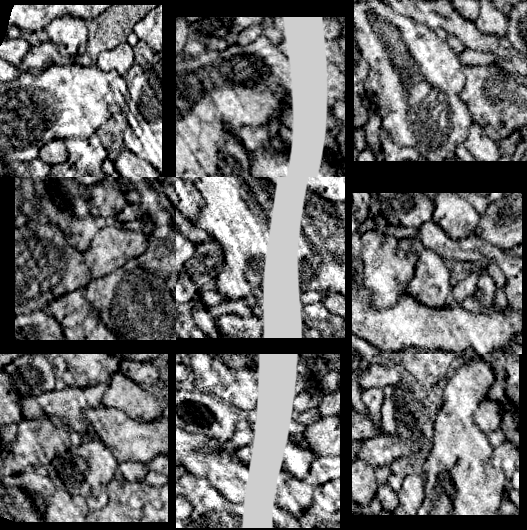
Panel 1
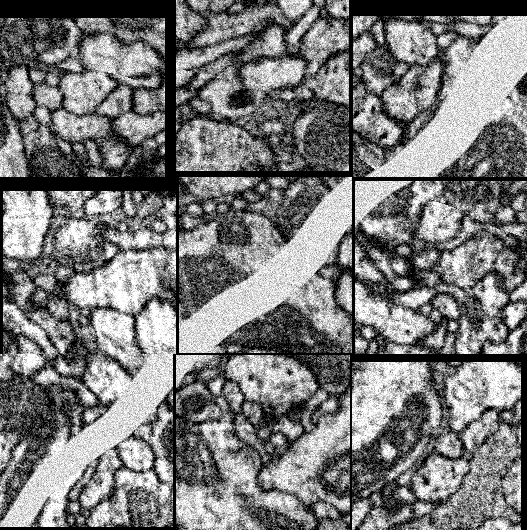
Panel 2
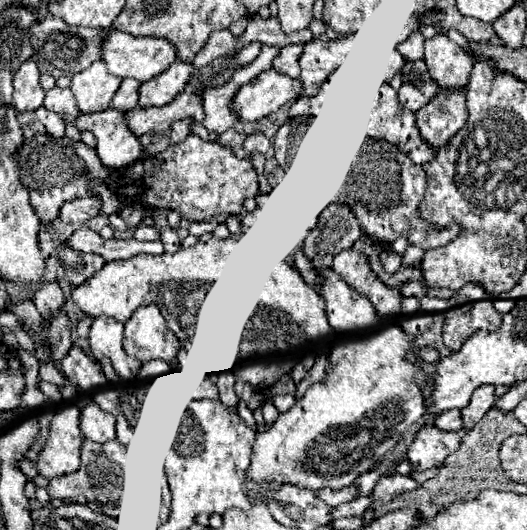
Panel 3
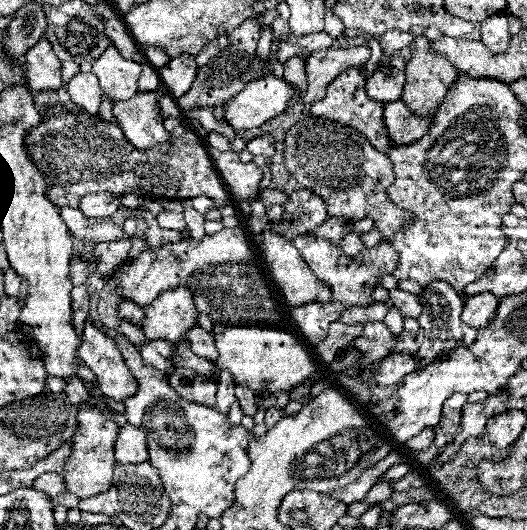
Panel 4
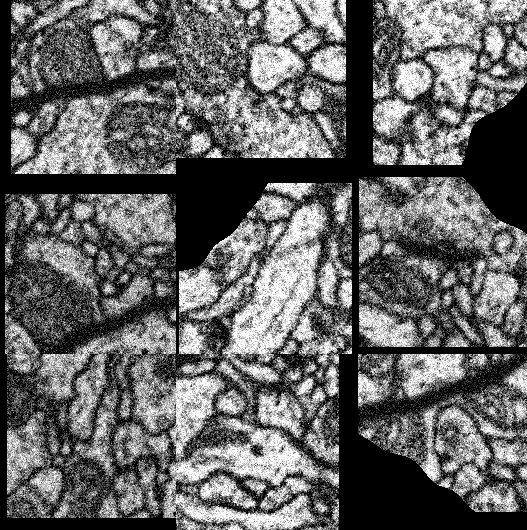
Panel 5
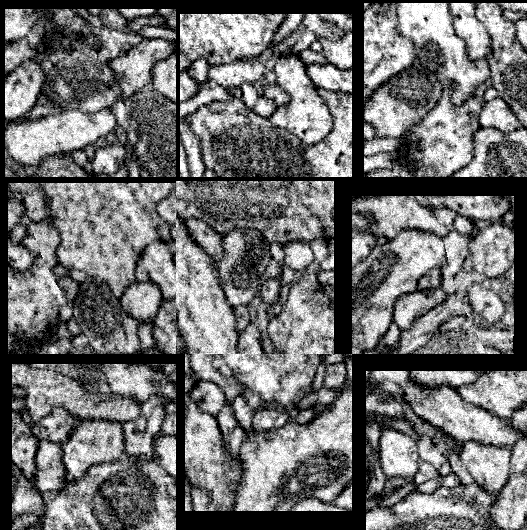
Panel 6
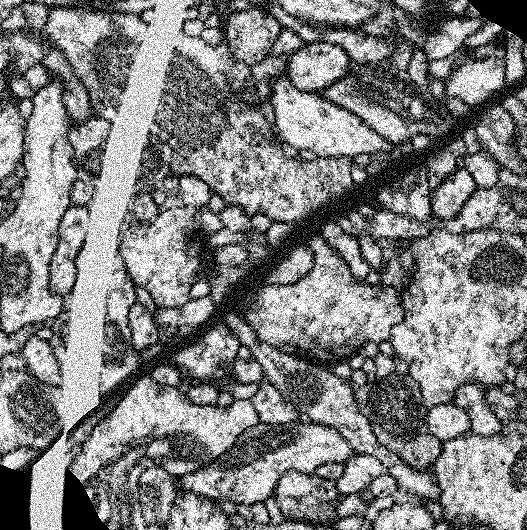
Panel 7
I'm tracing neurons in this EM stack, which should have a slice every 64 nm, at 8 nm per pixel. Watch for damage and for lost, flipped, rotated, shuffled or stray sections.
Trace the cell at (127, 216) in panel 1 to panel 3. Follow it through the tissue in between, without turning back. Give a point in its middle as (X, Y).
(413, 256)

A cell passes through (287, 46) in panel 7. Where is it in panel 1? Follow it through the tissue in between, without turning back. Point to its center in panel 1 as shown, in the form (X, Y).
(321, 469)

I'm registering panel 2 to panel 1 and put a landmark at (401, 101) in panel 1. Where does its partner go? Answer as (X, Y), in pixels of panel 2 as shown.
(225, 461)

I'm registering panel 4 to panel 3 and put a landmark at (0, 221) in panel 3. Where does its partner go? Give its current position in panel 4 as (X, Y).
(24, 212)

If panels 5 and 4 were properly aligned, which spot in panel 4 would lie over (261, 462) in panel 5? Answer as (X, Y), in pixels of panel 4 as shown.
(409, 415)

